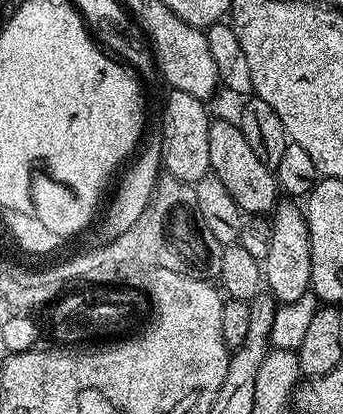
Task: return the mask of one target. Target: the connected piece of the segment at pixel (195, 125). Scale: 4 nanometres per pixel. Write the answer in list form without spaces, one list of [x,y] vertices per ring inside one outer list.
[[[171,89],[168,94],[164,100],[164,108],[162,104],[162,119],[158,124],[162,168],[167,175],[194,186],[210,172],[208,145],[210,115],[208,116],[207,110],[204,109],[205,101],[178,89]]]

